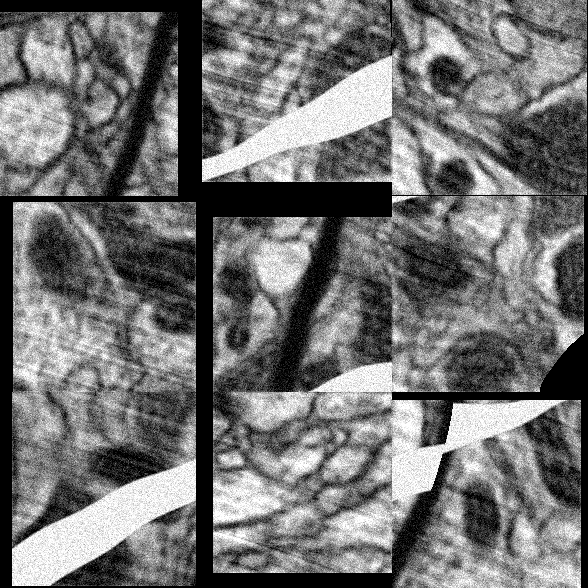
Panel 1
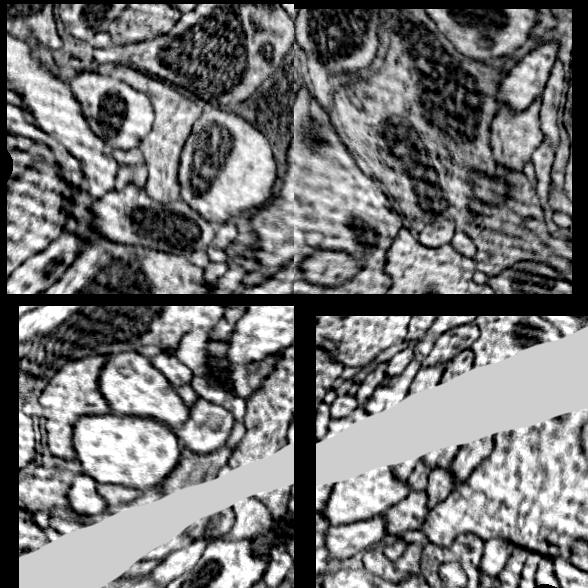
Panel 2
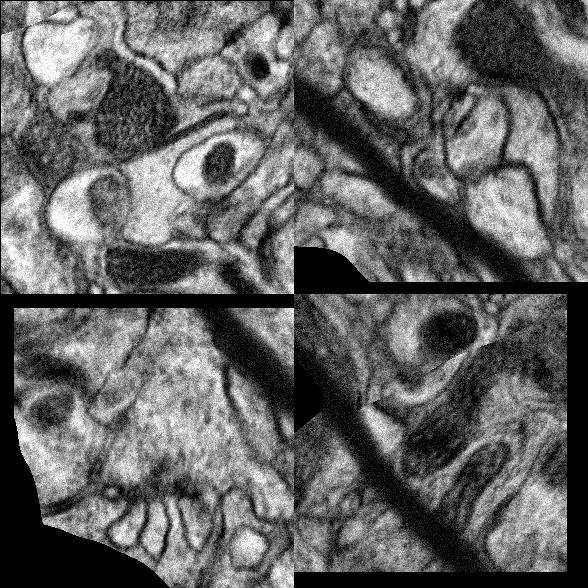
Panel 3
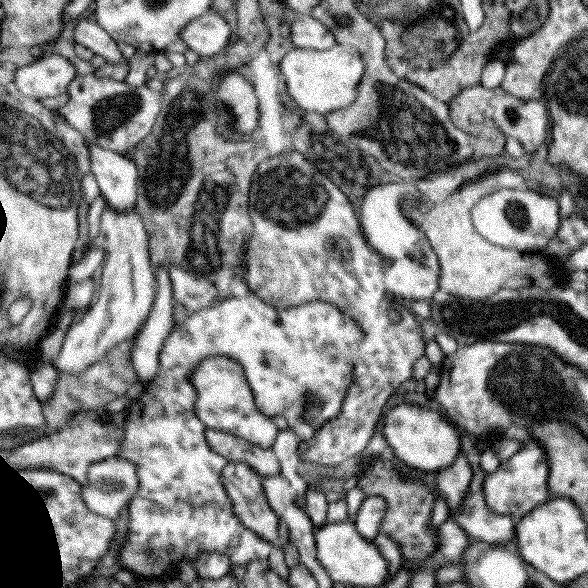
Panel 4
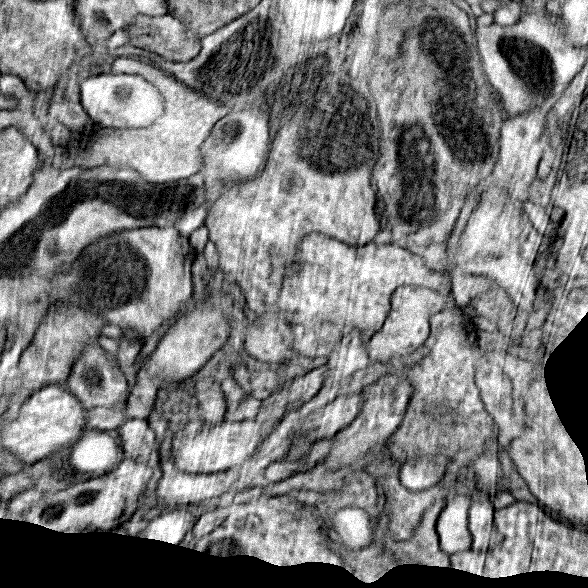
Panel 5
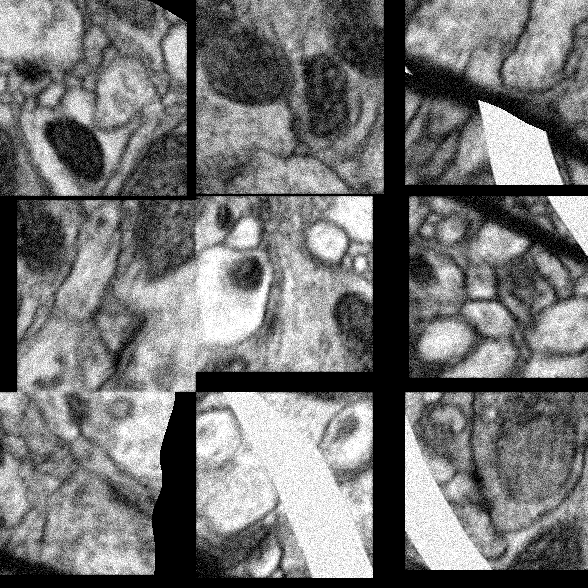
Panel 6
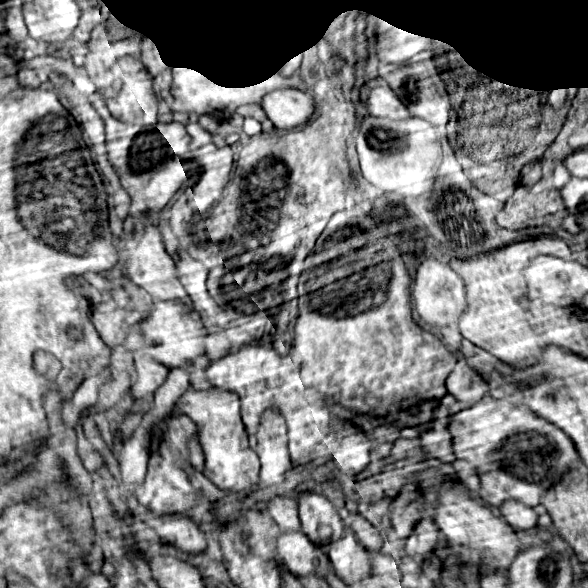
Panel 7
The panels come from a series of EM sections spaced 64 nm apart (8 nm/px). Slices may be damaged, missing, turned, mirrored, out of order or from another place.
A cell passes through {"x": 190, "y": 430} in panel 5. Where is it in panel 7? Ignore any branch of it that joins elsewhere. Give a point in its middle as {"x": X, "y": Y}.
{"x": 432, "y": 565}

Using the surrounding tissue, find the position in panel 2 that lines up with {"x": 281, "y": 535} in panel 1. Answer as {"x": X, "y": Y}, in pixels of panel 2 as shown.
{"x": 406, "y": 527}

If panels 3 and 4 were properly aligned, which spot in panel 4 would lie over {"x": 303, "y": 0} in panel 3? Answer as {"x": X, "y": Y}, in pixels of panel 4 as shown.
{"x": 350, "y": 335}

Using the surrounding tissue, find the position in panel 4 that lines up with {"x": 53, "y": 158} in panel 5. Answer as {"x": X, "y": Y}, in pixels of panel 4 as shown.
{"x": 586, "y": 283}

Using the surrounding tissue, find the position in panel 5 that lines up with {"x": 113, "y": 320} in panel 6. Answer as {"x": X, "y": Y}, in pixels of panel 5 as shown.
{"x": 540, "y": 209}

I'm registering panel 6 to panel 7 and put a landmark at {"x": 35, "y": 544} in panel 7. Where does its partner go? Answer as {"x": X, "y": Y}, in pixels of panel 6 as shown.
{"x": 102, "y": 568}

